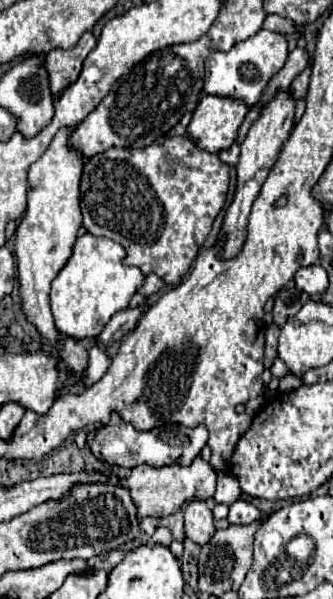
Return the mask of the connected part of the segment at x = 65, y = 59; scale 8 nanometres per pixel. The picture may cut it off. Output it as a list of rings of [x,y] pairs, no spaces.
[[[85,31],[73,49],[53,49],[45,55],[45,67],[49,73],[49,89],[55,101],[61,97],[61,93],[69,85],[73,85],[79,79],[83,61],[87,53],[95,47],[95,43],[97,39],[93,37],[93,33]]]

